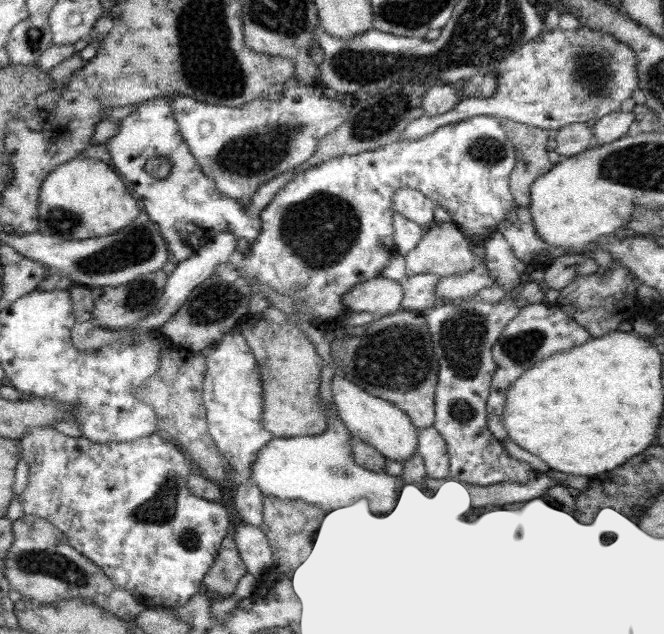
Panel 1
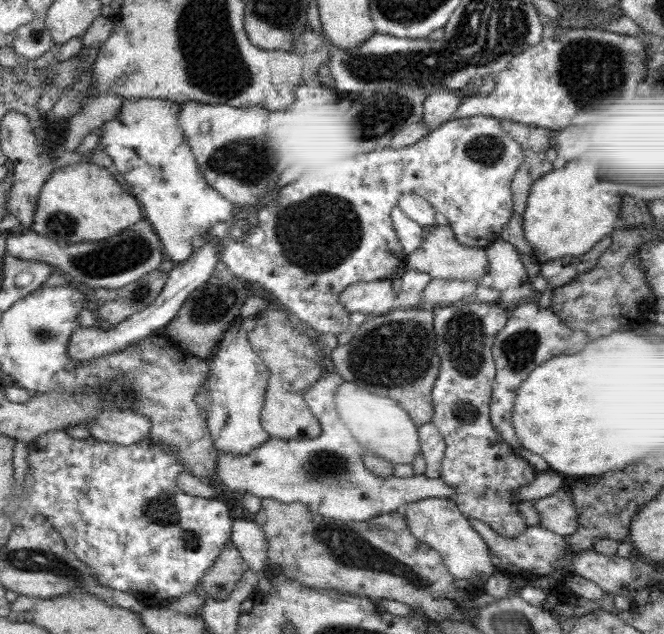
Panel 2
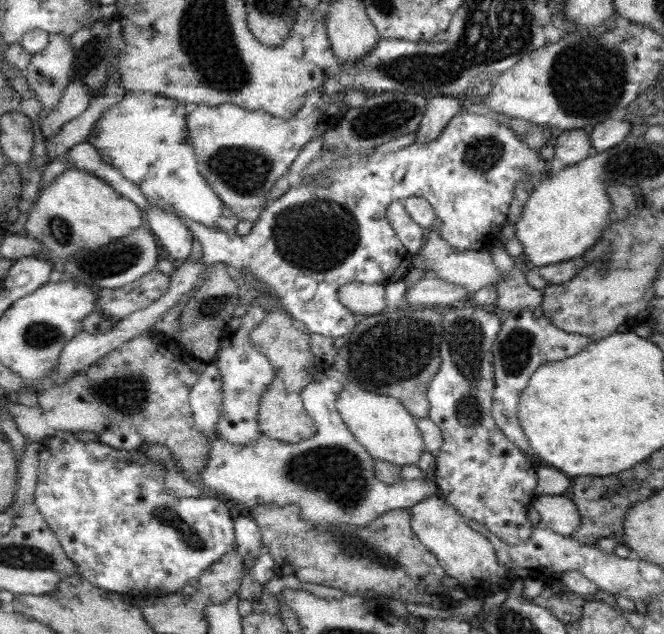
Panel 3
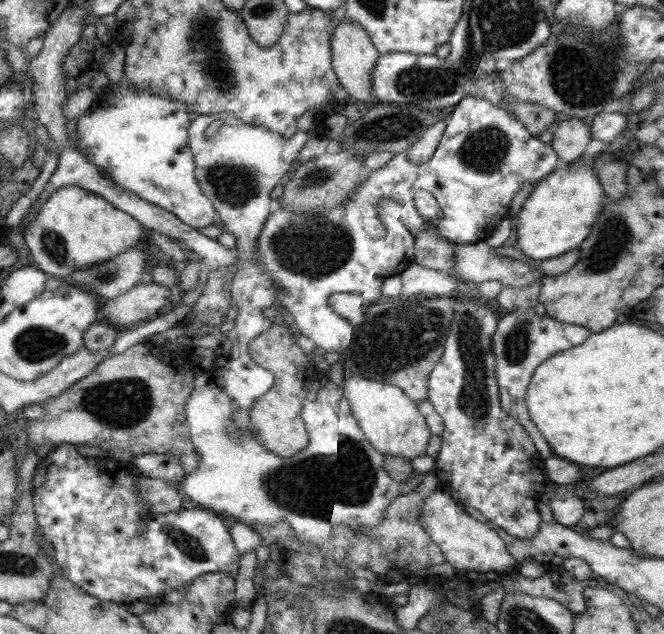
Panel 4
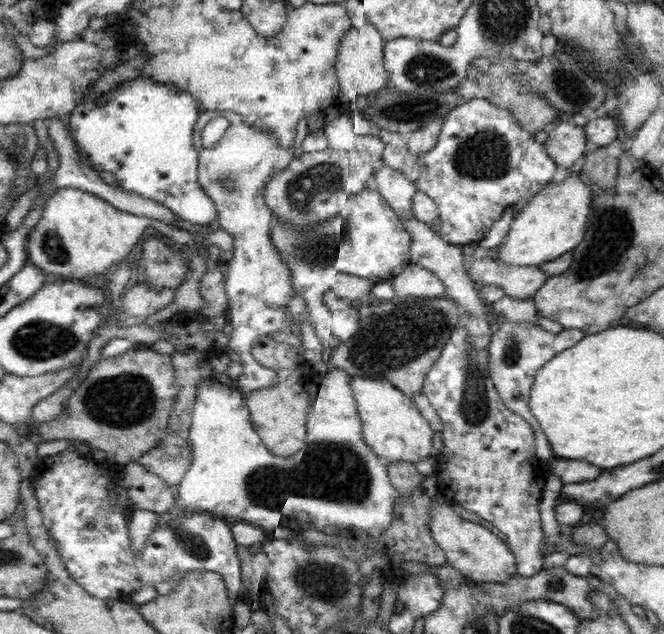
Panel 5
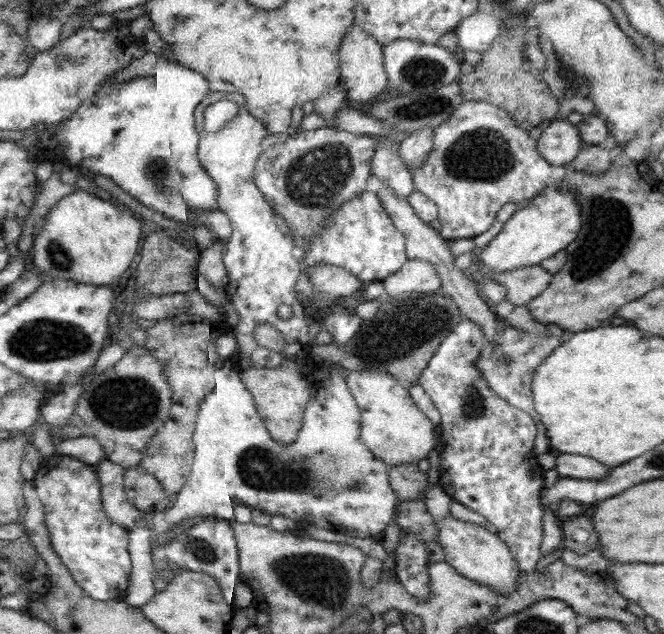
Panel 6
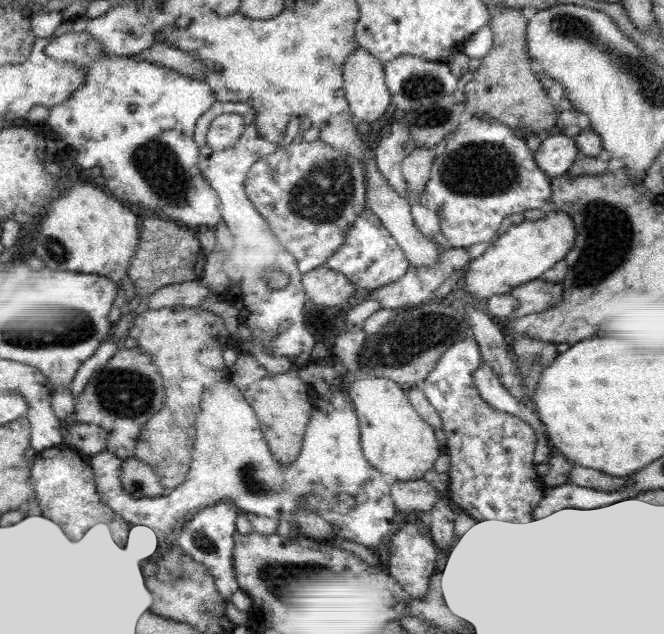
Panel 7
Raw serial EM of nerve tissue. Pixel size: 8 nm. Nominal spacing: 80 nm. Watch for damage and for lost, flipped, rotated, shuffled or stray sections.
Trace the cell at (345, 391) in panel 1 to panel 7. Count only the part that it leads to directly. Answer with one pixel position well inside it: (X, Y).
(396, 440)

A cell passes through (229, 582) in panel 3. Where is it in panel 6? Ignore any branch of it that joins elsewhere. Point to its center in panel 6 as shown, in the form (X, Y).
(190, 607)

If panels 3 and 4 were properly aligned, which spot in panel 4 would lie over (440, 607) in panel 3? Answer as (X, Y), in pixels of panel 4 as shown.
(443, 597)

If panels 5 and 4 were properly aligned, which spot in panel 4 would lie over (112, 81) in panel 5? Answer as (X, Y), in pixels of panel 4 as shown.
(111, 83)

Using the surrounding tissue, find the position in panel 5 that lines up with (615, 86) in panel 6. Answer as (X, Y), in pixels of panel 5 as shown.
(618, 89)

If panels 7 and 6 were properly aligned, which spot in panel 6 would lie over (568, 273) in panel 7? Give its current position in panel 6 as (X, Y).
(567, 262)

